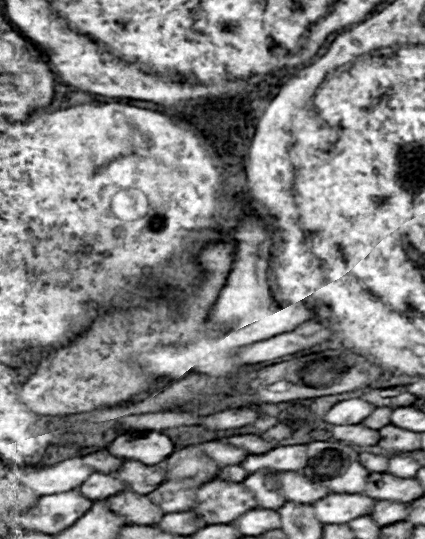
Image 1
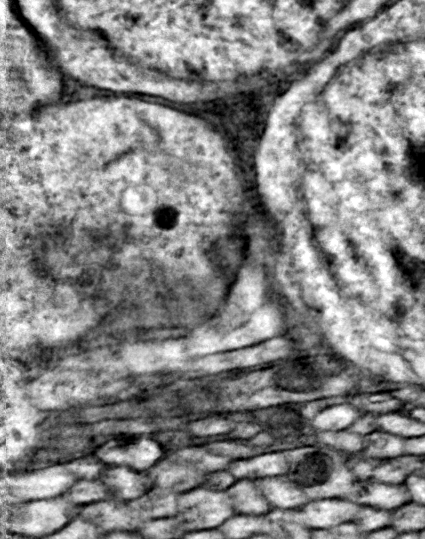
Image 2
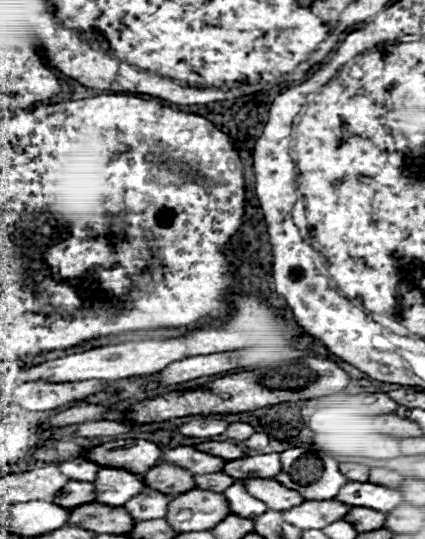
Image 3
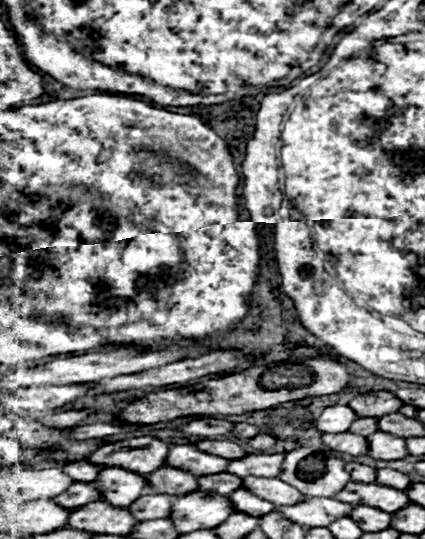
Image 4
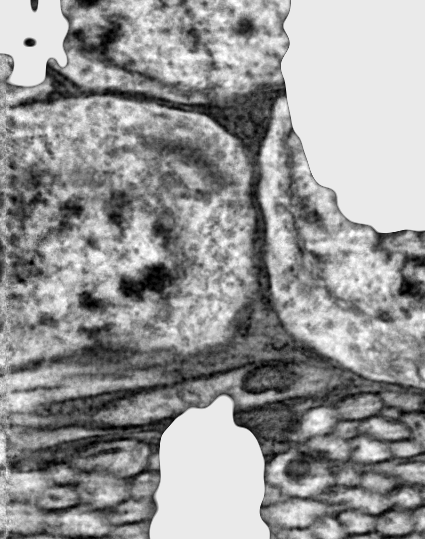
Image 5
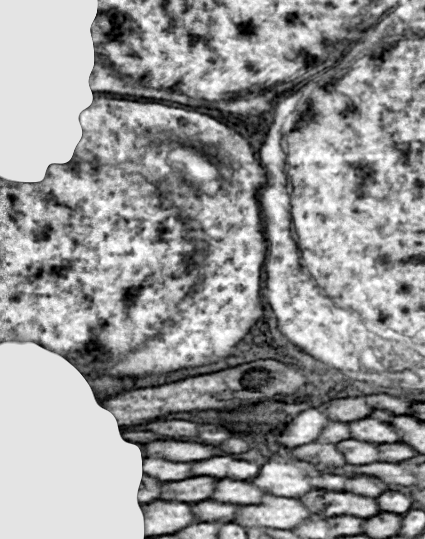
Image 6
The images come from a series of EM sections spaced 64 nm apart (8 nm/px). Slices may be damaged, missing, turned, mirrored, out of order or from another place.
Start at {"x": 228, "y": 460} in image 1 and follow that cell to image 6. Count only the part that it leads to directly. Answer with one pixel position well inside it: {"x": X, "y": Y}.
{"x": 161, "y": 470}

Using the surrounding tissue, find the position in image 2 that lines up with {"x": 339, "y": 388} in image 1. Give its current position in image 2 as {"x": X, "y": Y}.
{"x": 329, "y": 393}

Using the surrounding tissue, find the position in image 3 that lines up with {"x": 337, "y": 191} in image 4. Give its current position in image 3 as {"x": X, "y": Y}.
{"x": 349, "y": 190}

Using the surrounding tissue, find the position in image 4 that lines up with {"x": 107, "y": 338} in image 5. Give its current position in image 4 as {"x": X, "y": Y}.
{"x": 119, "y": 337}

